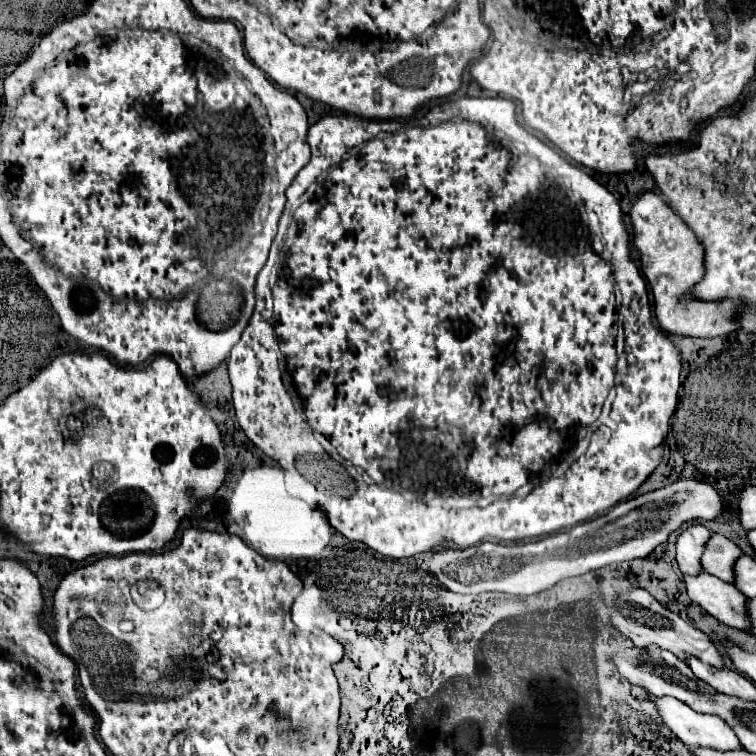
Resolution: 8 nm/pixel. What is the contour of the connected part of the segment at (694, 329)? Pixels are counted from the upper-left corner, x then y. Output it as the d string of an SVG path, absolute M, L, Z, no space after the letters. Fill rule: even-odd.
M644 192L632 206L630 212L636 238L634 246L640 252L642 272L652 286L654 310L660 322L660 328L666 332L698 338L714 338L738 330L738 318L748 306L746 300L698 300L682 302L682 296L698 284L704 276L704 248L694 232L666 206L662 196L654 192Z

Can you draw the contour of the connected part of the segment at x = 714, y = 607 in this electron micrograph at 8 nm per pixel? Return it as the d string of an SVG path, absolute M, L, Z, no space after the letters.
M708 572L698 576L684 576L688 596L692 602L702 606L708 614L730 628L750 632L750 618L746 612L746 596L732 584L714 578Z

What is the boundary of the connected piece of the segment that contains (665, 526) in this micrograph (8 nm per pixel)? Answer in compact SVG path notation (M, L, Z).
M684 478L668 484L660 490L636 496L620 502L610 512L592 518L584 524L570 528L570 532L558 532L538 542L502 546L482 542L466 550L444 548L430 560L430 570L444 588L458 594L480 592L506 592L506 594L538 594L552 588L556 582L572 576L582 576L592 570L616 562L628 562L650 556L668 536L682 524L716 520L728 508L718 490L702 480Z

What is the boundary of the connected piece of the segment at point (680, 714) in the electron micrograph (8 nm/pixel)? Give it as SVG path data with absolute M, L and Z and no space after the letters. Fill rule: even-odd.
M654 698L664 724L688 746L714 748L716 752L732 752L742 748L734 730L714 714L694 712L690 706L674 698Z

